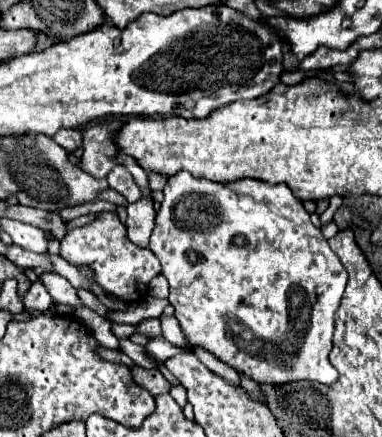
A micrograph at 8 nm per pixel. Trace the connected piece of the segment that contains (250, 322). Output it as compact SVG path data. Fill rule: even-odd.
M184 170L170 176L166 186L164 186L164 202L160 204L160 210L156 214L156 228L152 230L150 236L150 250L162 264L162 274L166 276L170 284L170 296L168 302L174 306L174 316L180 322L180 328L192 348L200 346L214 354L220 362L228 364L234 368L238 374L244 374L252 378L256 384L270 384L270 386L280 386L286 382L298 382L298 380L310 380L310 382L320 382L320 384L332 384L338 380L336 368L330 364L328 354L332 350L332 332L334 332L334 312L340 306L340 298L348 280L348 274L342 266L342 262L334 256L330 250L326 238L322 236L320 228L314 228L310 222L310 214L304 210L302 202L290 192L286 184L266 184L260 180L240 180L240 182L230 182L230 184L216 184L208 180L196 180ZM242 196L250 198L254 206L236 206L236 200L242 200Z

